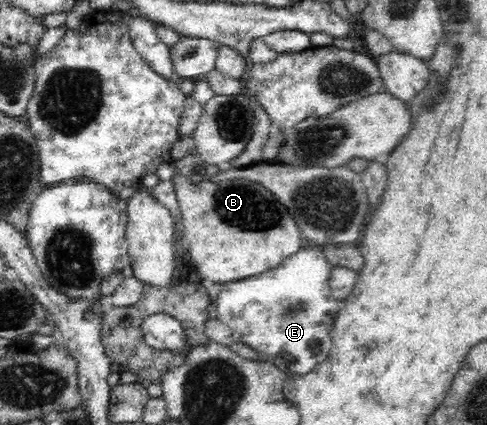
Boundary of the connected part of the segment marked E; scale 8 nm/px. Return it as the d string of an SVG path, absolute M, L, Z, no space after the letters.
M305 244L296 254L290 255L284 259L284 262L280 266L274 267L272 270L262 271L262 274L258 276L251 276L243 278L242 280L227 282L220 284L220 293L215 300L217 308L217 319L223 322L228 328L232 329L233 341L236 343L244 343L250 346L260 356L266 356L268 359L280 359L282 354L288 354L292 360L287 366L287 371L291 375L301 375L312 370L318 363L321 363L325 358L328 358L332 347L332 337L330 336L331 326L334 319L338 314L338 311L343 307L343 300L334 299L329 294L329 276L330 276L330 263L327 261L326 255L323 253L323 247L321 245Z

